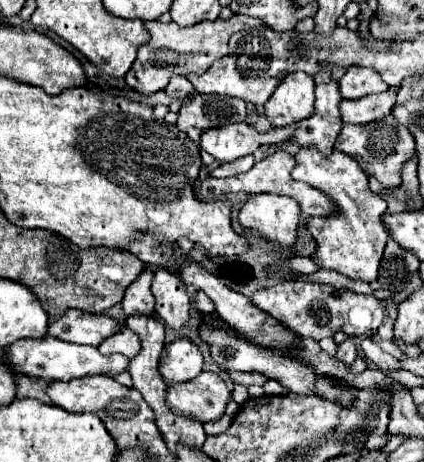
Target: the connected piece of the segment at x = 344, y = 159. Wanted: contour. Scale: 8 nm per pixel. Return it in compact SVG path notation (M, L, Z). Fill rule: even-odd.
M300 147L294 159L296 167L292 171L292 177L320 189L322 193L332 197L332 201L340 209L340 213L334 217L306 219L306 227L316 241L316 253L312 255L312 261L320 269L332 269L350 279L360 279L366 283L376 281L388 239L388 233L386 229L382 229L380 219L380 215L386 211L386 201L382 197L376 197L368 189L368 179L360 163L338 149L332 149L330 157L322 157L322 153L318 153L318 149L314 147Z

